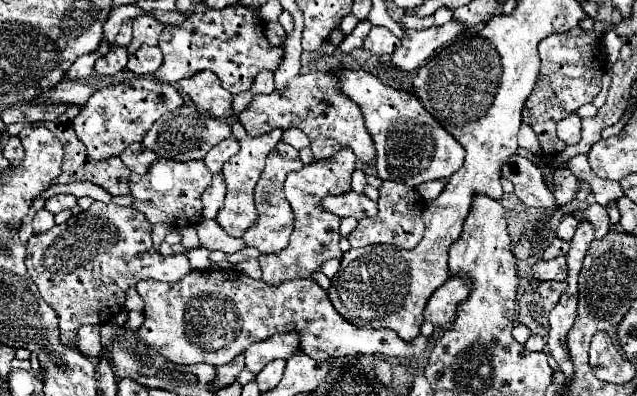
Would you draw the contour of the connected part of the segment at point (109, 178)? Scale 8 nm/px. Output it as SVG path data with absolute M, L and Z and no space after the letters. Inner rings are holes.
M45 121L43 123L49 131L55 133L55 137L63 143L63 149L65 149L65 155L63 155L63 173L59 175L59 179L55 179L55 183L73 183L73 181L91 181L95 185L99 185L101 189L105 189L107 193L111 195L127 195L127 179L129 179L129 173L127 167L123 165L123 161L119 157L111 157L107 161L95 161L87 155L83 143L79 143L71 123L65 123L65 121Z

